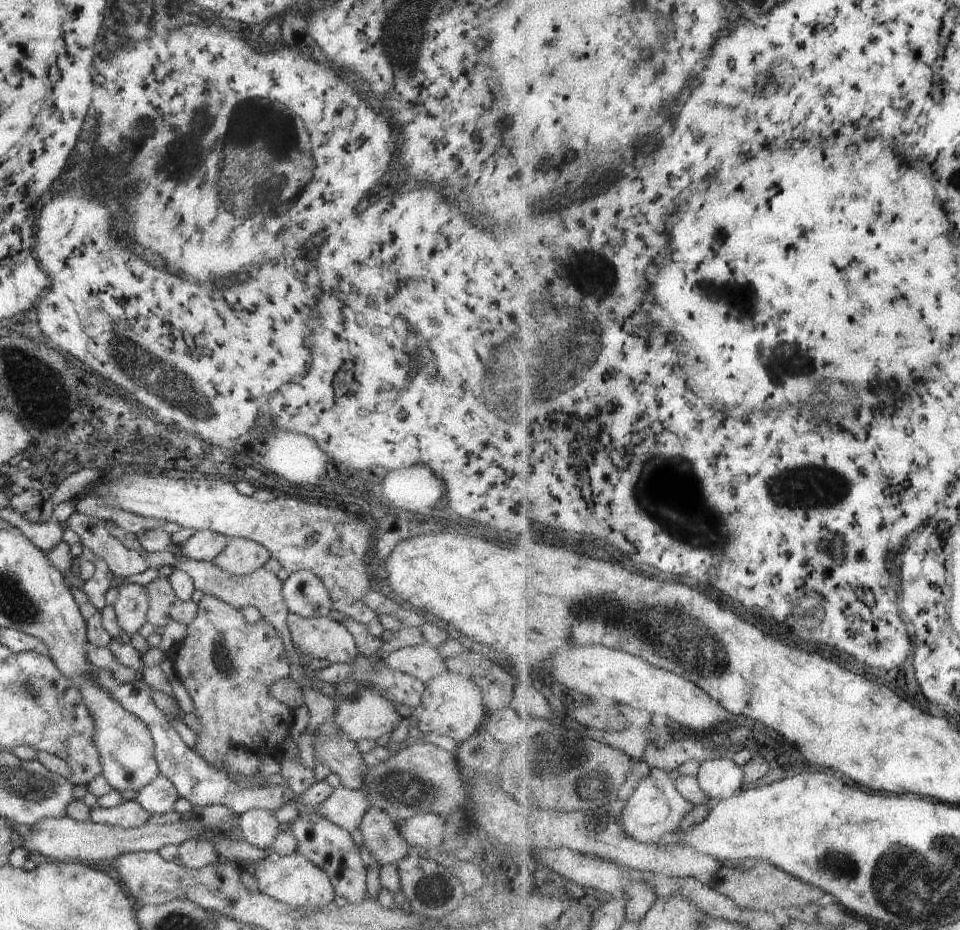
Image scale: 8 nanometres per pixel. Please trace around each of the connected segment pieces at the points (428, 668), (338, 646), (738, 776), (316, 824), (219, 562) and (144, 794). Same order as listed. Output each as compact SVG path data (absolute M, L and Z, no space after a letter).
M426 642L390 652L382 659L382 664L391 670L412 676L424 684L448 671L445 660Z
M289 613L287 626L297 652L309 659L326 660L330 665L350 665L356 657L360 656L355 641L348 630L339 622L331 620L330 617L318 619L306 619L296 614Z
M726 756L701 763L698 777L704 792L717 803L736 796L744 788L746 771Z
M316 813L299 814L289 823L288 833L291 833L296 840L296 852L326 872L335 894L344 897L348 903L363 902L367 897L367 870L361 860L361 848L356 846L350 834Z
M239 537L226 538L226 547L211 564L235 576L253 574L262 569L271 558L269 553L256 542Z
M161 773L137 793L134 801L150 815L170 813L179 798L174 784Z

